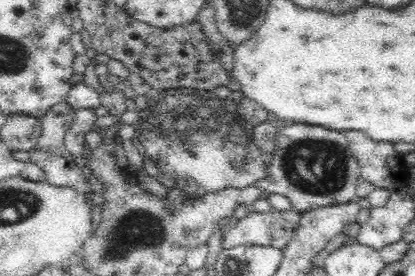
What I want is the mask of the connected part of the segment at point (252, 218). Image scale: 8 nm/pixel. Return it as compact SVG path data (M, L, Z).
M271 209L268 212L253 212L249 210L246 217L240 220L232 220L228 223L228 227L222 235L221 249L241 244L271 246L283 249L295 235L299 222L300 213L293 209L289 211L275 211Z

